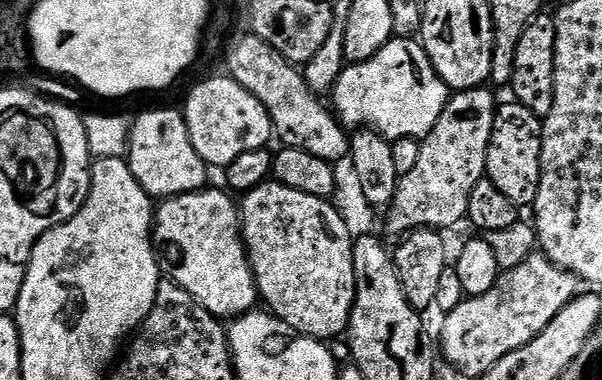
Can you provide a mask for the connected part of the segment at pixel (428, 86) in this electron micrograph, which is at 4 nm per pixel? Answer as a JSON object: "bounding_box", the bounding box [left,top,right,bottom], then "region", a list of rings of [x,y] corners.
{"bounding_box":[334,37,450,141],"region":[[[394,37],[373,59],[345,66],[336,83],[335,97],[334,111],[345,127],[379,131],[389,141],[420,141],[423,135],[431,136],[447,110],[450,88],[434,69],[423,42]]]}

